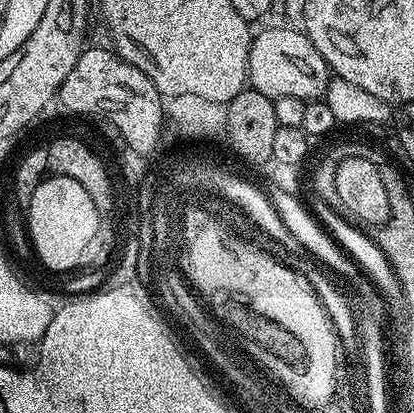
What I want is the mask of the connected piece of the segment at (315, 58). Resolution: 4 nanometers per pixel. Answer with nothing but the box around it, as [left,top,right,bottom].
[248,27,330,101]

